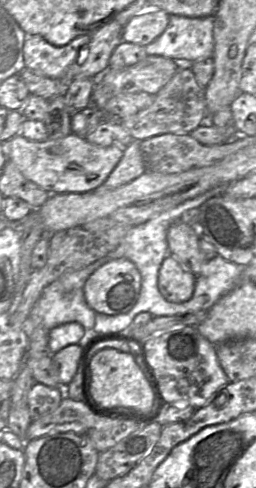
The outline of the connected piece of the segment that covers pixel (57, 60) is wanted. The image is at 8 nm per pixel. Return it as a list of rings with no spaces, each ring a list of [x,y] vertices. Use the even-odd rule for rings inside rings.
[[[84,34],[64,46],[54,46],[40,35],[27,35],[23,45],[25,67],[51,79],[61,79],[89,41],[90,35]]]

